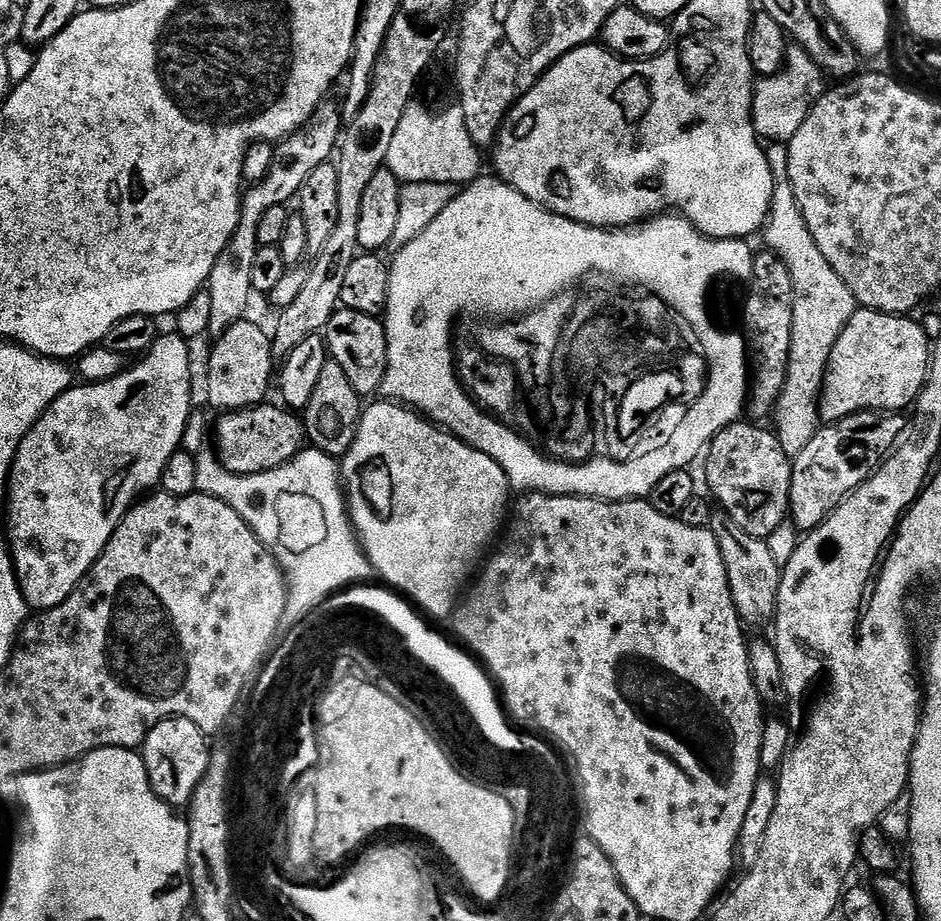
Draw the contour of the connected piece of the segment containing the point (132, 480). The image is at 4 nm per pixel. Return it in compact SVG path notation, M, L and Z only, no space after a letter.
M179 334L171 335L157 335L152 347L137 359L140 361L136 365L133 363L131 367L116 377L95 382L80 382L67 388L42 414L42 418L38 418L36 425L25 431L22 442L16 445L16 457L12 463L12 472L8 475L8 498L6 501L8 525L6 525L6 531L12 562L16 565L16 577L20 579L20 589L29 609L53 608L66 602L66 598L70 598L70 594L79 586L84 575L92 569L94 562L110 542L114 530L120 525L129 508L137 503L138 498L151 493L161 483L163 471L166 470L171 456L181 451L183 444L180 443L184 440L184 431L188 428L188 415L192 412L192 356L188 353L189 341Z

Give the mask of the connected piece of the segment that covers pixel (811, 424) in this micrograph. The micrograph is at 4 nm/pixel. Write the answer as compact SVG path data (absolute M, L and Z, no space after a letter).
M769 143L766 151L770 170L774 174L774 198L768 222L762 229L762 237L768 243L765 244L767 251L786 262L786 270L790 270L790 278L794 282L792 345L786 386L776 403L774 431L778 442L782 442L782 450L786 450L786 454L794 458L802 454L802 450L806 450L810 438L814 438L817 428L821 427L820 392L824 388L828 359L834 350L834 342L838 342L858 305L846 282L842 282L834 266L826 262L826 254L818 250L818 242L814 242L810 226L806 226L798 198L794 198L794 186L790 186L787 143Z

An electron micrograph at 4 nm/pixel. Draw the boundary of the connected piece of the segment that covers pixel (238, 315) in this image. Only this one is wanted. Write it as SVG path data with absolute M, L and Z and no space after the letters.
M332 102L325 103L316 111L309 124L286 140L281 140L275 145L276 157L268 168L261 184L256 184L252 189L243 193L240 202L240 221L218 262L214 262L214 270L210 270L206 290L210 294L211 313L208 336L215 338L226 334L234 322L245 319L249 315L248 303L254 299L252 291L252 274L254 267L254 254L261 248L258 242L258 225L266 214L266 210L279 204L288 204L299 193L300 187L318 170L318 166L329 163L337 151L342 140L342 112Z

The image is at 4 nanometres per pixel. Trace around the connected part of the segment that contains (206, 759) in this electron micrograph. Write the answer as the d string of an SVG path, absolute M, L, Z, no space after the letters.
M171 716L169 720L158 722L145 738L142 755L150 786L154 794L173 809L180 810L192 803L192 795L198 790L210 763L208 740L206 733L198 730L198 726L185 716Z

